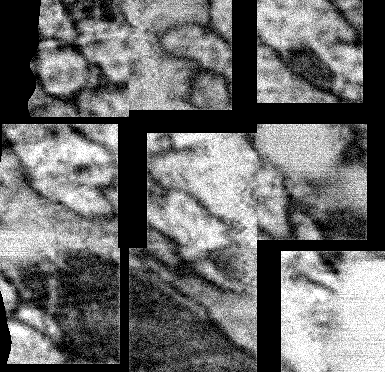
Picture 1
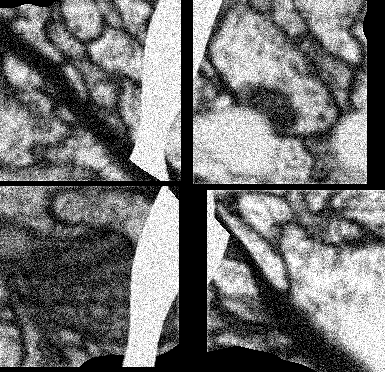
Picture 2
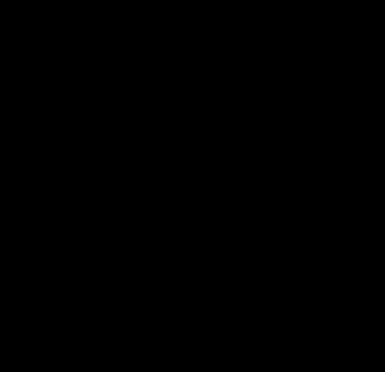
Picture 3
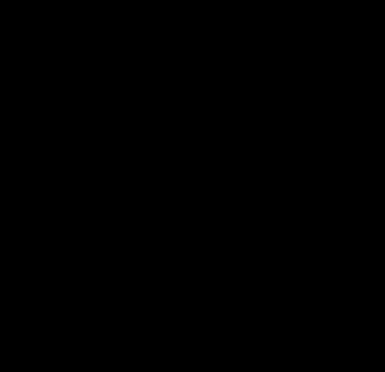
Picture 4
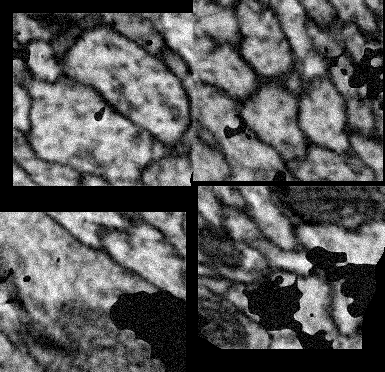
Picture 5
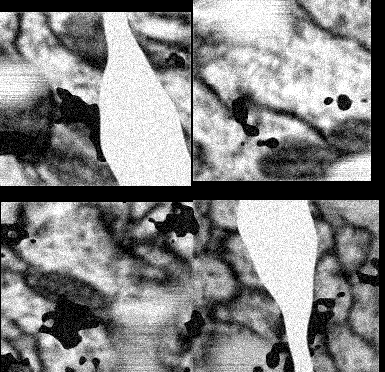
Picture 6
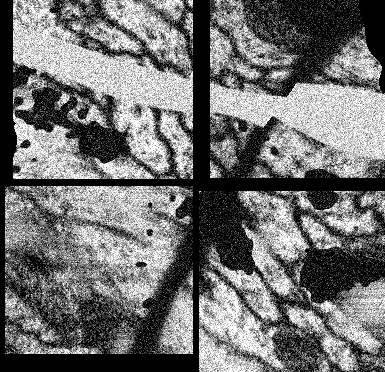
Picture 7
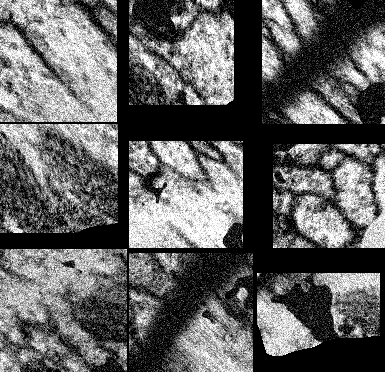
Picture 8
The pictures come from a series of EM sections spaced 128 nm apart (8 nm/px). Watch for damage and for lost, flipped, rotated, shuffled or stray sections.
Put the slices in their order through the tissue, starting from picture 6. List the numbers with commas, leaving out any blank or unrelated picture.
6, 2, 1, 5, 8, 7

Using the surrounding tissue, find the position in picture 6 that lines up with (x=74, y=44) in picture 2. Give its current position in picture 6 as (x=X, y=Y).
(x=346, y=219)

